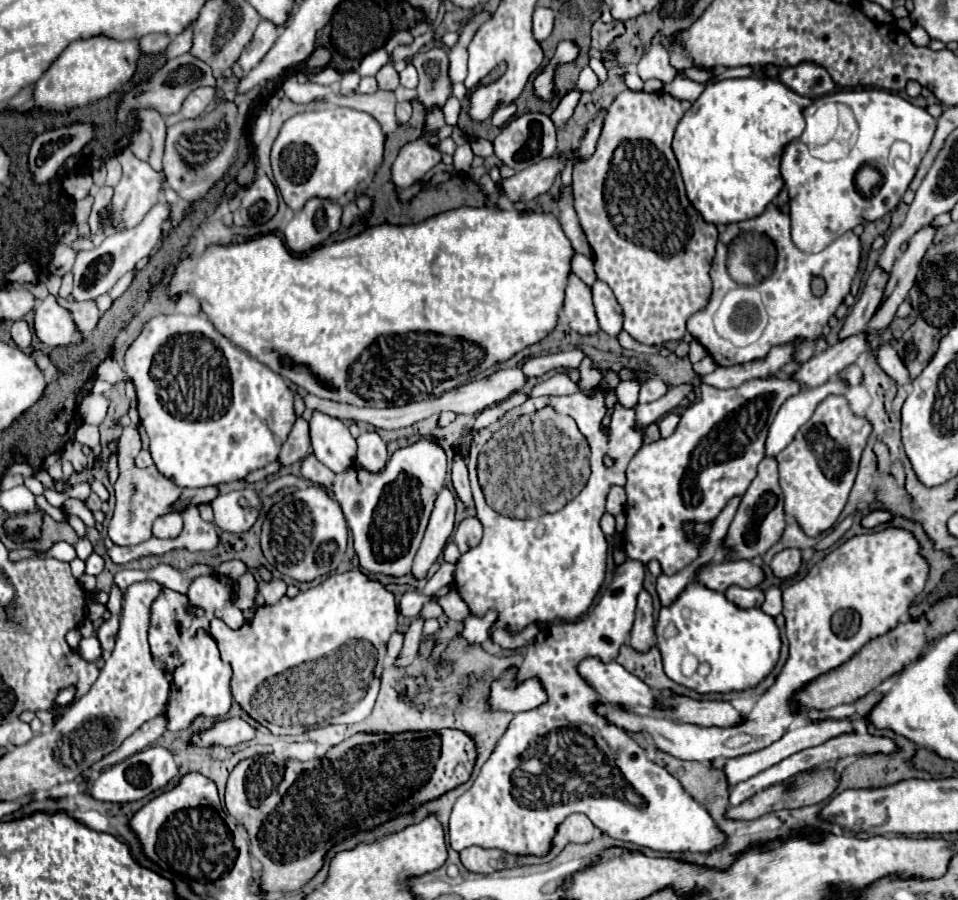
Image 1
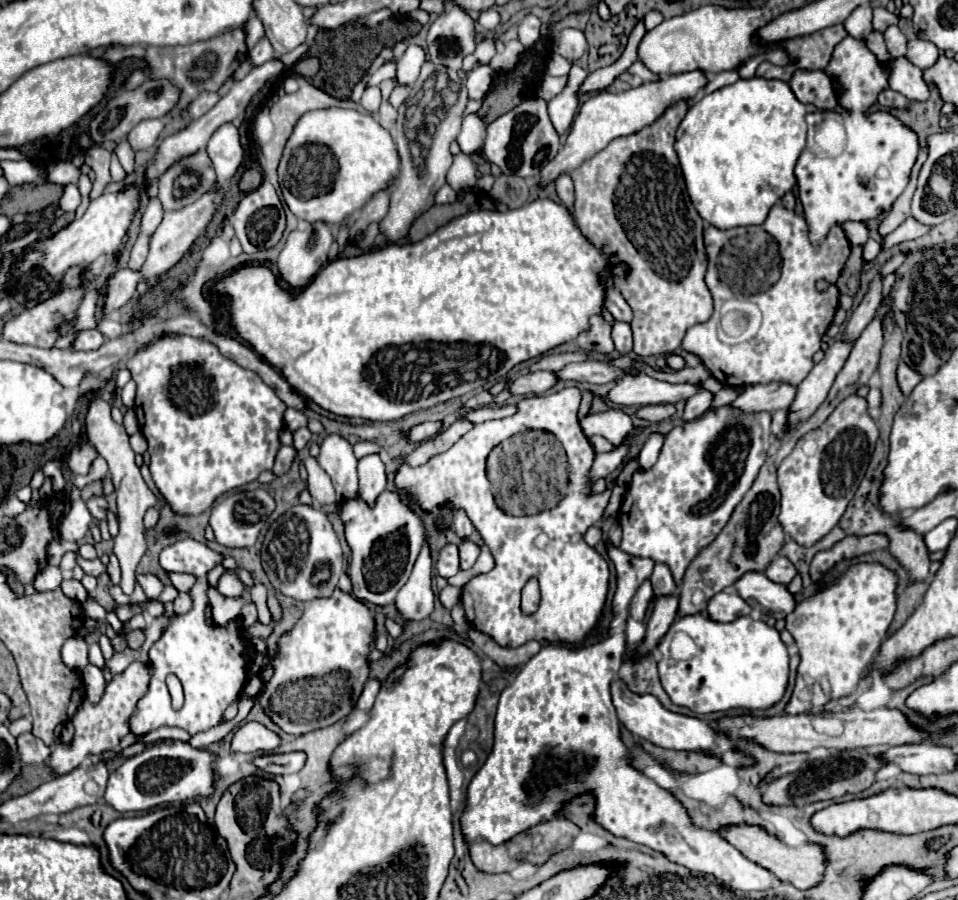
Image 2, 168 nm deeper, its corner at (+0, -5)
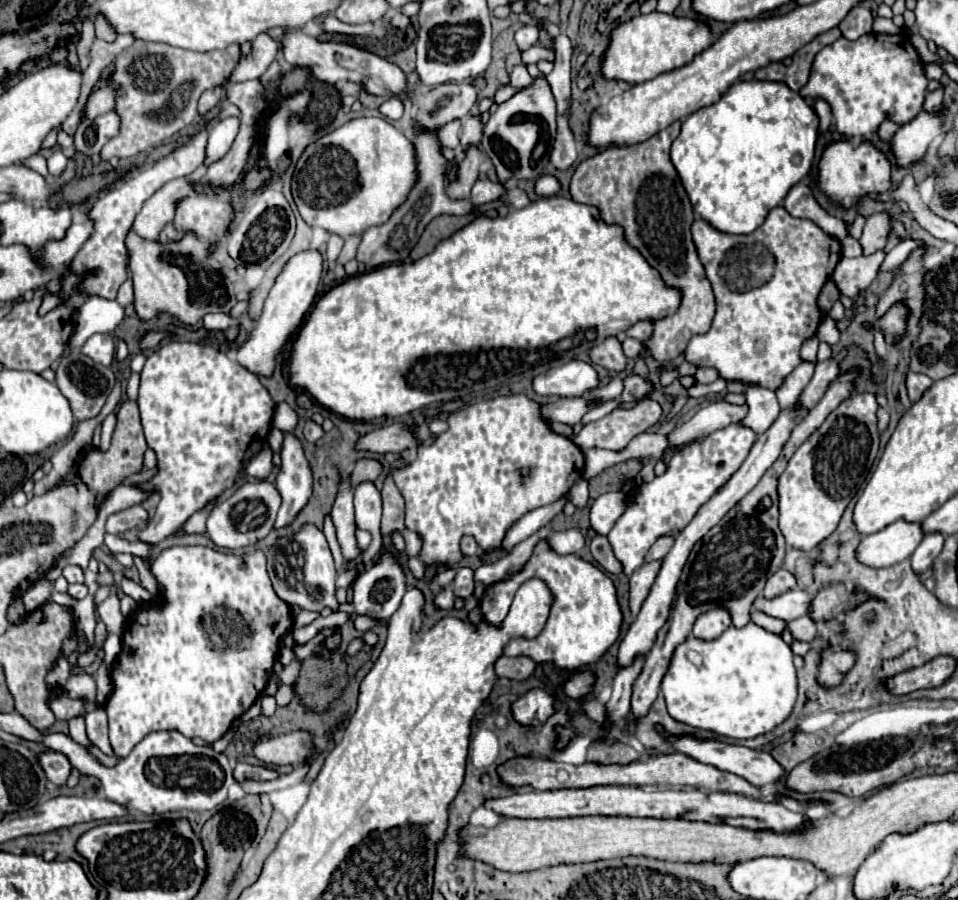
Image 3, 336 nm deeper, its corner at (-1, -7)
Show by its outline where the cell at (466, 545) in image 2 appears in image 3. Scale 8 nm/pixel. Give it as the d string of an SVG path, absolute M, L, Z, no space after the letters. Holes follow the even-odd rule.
M463 566L457 570L457 576L451 584L451 590L457 598L463 598L465 602L465 610L471 612L477 606L477 598L475 598L475 582L473 582L473 570Z

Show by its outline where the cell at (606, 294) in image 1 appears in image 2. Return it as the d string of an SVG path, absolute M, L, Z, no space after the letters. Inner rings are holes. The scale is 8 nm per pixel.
M614 322L614 328L612 328L612 340L616 344L616 350L620 354L630 354L632 352L632 330L628 324L624 322Z

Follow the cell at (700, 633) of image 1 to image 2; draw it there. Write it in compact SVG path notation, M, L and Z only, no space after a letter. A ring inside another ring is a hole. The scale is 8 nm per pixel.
M696 614L696 616L684 616L678 618L664 640L658 646L662 660L658 662L658 672L660 672L660 682L670 700L676 706L686 706L696 714L710 714L710 712L728 712L732 708L750 708L750 710L768 710L774 704L780 702L788 688L788 650L786 644L782 642L780 634L776 628L768 626L762 620L752 620L750 616L736 618L734 622L720 624L710 620L706 614ZM676 632L688 634L700 648L700 654L692 660L674 660L670 656L670 642Z

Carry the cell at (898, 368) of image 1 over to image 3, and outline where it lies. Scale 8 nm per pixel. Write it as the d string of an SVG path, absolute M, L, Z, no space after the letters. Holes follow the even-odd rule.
M907 372L907 392L911 402L917 402L917 398L921 398L921 394L933 384L933 380L925 374L917 374L917 372Z

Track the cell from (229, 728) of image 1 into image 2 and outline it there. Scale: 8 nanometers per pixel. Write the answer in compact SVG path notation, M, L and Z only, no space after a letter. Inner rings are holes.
M258 722L244 724L232 740L232 750L236 752L274 752L280 746L280 736Z

